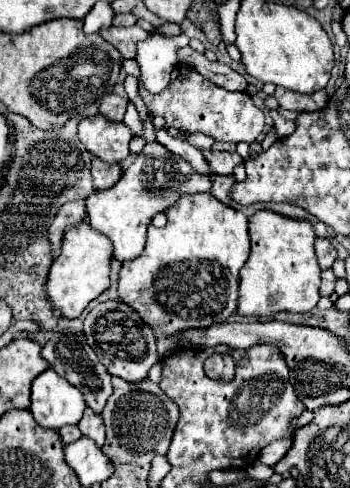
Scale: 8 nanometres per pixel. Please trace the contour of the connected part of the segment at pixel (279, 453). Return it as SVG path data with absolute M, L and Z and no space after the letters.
M281 439L279 443L271 443L271 445L267 445L267 447L261 451L259 461L261 461L263 465L275 467L275 463L279 463L279 461L283 459L283 455L285 455L289 449L291 449L291 447L289 447L287 439Z

